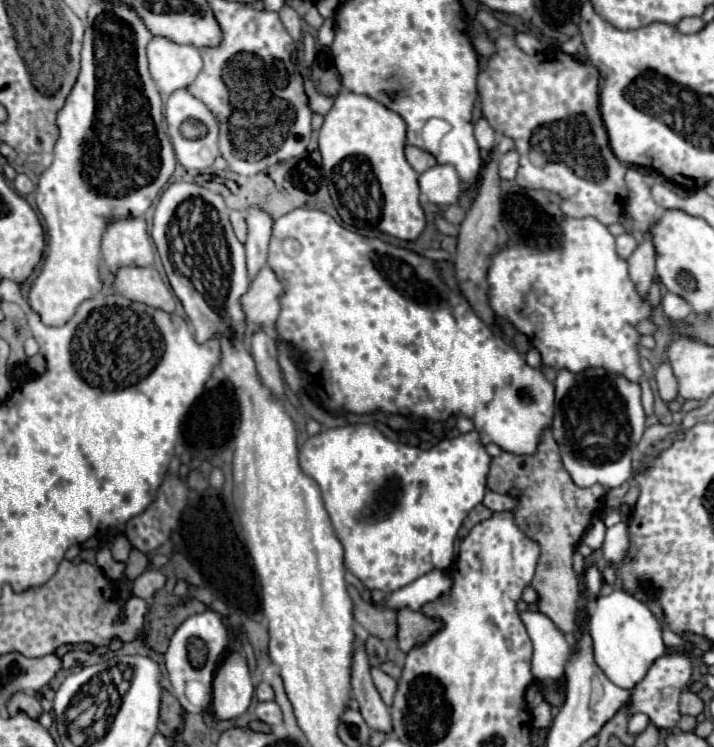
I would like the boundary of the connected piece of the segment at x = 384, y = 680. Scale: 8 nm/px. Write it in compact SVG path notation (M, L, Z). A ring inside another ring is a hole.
M372 669L372 681L374 681L374 687L378 689L382 701L390 707L392 705L392 697L396 693L396 681L392 677L388 677L382 669Z

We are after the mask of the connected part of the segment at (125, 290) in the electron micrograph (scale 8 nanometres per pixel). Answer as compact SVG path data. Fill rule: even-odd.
M152 267L148 269L120 269L116 275L116 291L130 301L140 301L148 307L174 313L176 295L162 281L160 273Z

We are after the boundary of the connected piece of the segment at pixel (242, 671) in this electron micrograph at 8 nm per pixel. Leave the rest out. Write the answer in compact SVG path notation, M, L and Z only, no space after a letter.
M230 651L226 655L220 669L216 671L212 687L212 709L216 719L224 721L240 717L248 709L254 695L254 685L248 673L248 665L238 651Z

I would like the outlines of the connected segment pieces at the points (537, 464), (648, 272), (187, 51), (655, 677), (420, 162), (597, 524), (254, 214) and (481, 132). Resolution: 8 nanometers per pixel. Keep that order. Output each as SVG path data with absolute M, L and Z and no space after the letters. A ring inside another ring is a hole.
M550 431L544 433L538 451L532 457L502 453L500 457L492 459L492 469L488 473L488 489L508 493L512 487L522 489L522 497L518 499L520 507L514 511L518 525L526 527L530 517L538 517L540 521L538 543L542 547L542 555L532 581L532 587L540 595L540 611L548 615L562 633L572 633L576 629L576 605L580 597L578 577L572 567L572 555L582 537L582 523L590 523L592 517L596 517L598 507L602 507L602 501L606 499L606 489L602 485L578 487L570 479Z
M648 235L636 247L636 251L630 255L628 265L630 265L632 281L636 281L636 287L640 289L642 295L648 295L648 289L650 289L650 285L654 281L654 273L656 273L656 247Z
M154 37L148 45L150 75L162 95L186 89L202 69L200 49L194 45L176 45L164 37Z
M674 651L668 653L660 659L654 661L654 665L650 667L650 671L646 673L644 681L640 681L640 685L634 687L634 695L630 697L630 713L644 713L650 717L650 721L658 727L658 729L666 729L672 731L676 729L678 721L680 721L680 709L678 709L678 697L682 693L682 689L688 685L690 675L694 669L694 657L686 651Z
M412 145L406 147L406 159L414 167L416 173L424 173L426 169L436 165L436 159L430 153L426 153L426 151L418 149L418 147L412 147Z
M594 521L590 527L588 527L588 531L584 533L584 537L582 537L582 541L590 547L590 549L598 549L598 547L602 547L602 541L604 541L604 533L606 533L606 527L604 527L604 521Z
M248 209L246 221L248 221L246 263L248 263L248 275L250 279L254 279L268 261L268 243L270 243L274 221L258 209Z
M480 119L476 125L474 125L474 137L480 145L482 151L490 151L494 147L494 141L496 141L496 133L492 131L492 127L486 123L486 119Z

